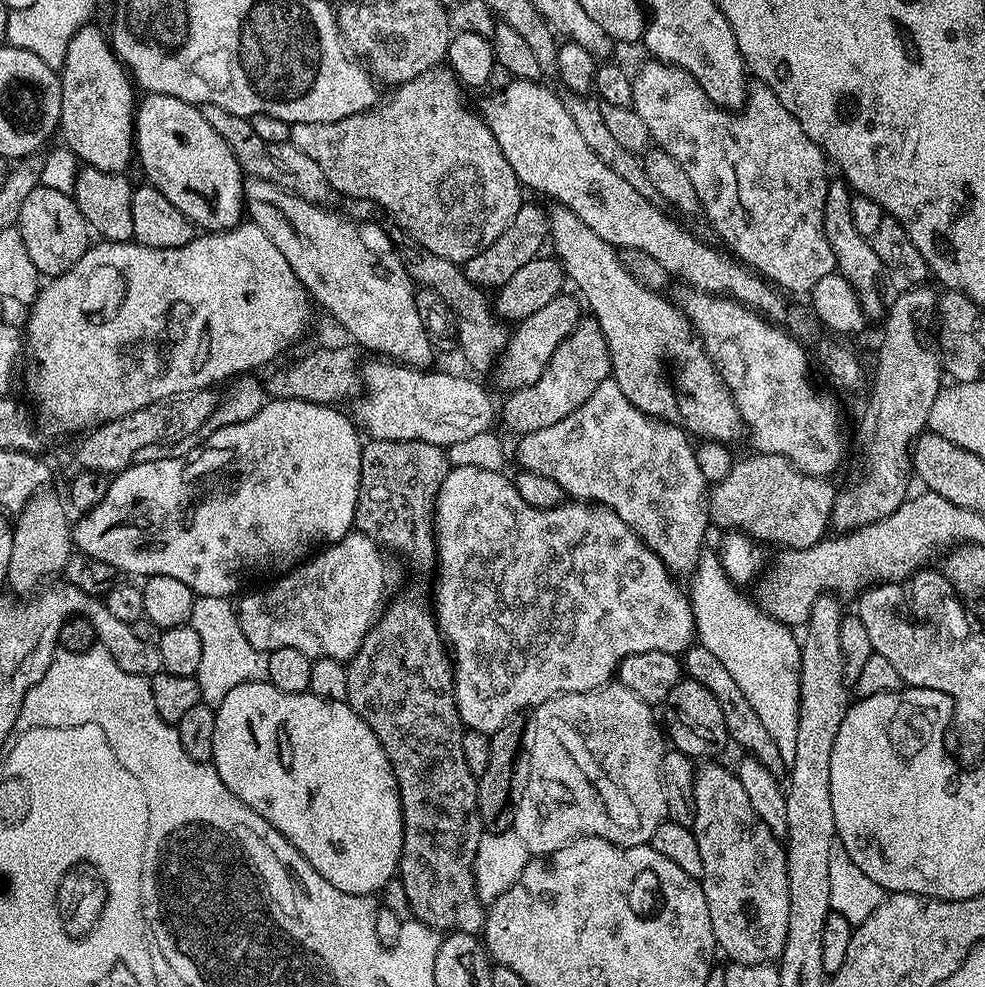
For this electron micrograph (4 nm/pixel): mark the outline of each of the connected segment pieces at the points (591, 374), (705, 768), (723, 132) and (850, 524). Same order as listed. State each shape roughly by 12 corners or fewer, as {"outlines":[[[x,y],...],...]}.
{"outlines":[[[581,319],[502,420],[520,436],[578,410],[611,374],[598,322]],[[695,769],[702,883],[729,961],[786,946],[788,857],[735,771]],[[648,58],[631,109],[735,259],[785,293],[837,271],[830,161],[749,83],[718,107]],[[937,289],[889,303],[860,416],[861,476],[830,524],[884,520],[909,495],[914,438],[942,387],[920,323]]]}

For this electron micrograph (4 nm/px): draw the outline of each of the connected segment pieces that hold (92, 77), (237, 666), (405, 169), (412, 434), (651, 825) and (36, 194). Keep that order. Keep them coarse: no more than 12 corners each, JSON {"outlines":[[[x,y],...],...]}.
{"outlines":[[[83,24],[59,73],[59,135],[77,161],[134,160],[133,81]],[[197,596],[189,623],[202,641],[195,674],[215,709],[235,686],[267,681],[227,597]],[[451,68],[293,124],[335,193],[462,266],[520,179]],[[376,358],[357,425],[447,446],[489,431],[476,380]],[[618,682],[524,725],[511,827],[543,858],[668,819],[666,736]],[[43,186],[22,202],[18,227],[44,278],[90,246],[71,195]]]}

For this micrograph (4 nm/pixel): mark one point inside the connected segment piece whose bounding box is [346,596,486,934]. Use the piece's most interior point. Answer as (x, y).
(401, 682)

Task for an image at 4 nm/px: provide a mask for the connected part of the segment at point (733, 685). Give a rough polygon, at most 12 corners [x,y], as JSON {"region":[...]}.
{"region":[[699,642],[682,653],[687,679],[706,686],[729,737],[783,777],[774,738],[730,670]]}

